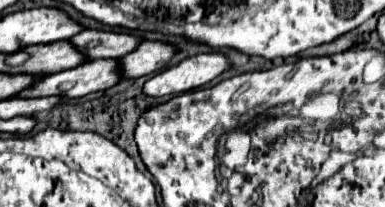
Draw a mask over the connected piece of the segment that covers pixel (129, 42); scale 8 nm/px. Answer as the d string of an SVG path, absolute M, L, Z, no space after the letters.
M84 30L70 40L88 56L88 60L122 58L142 44L140 36L110 30Z

